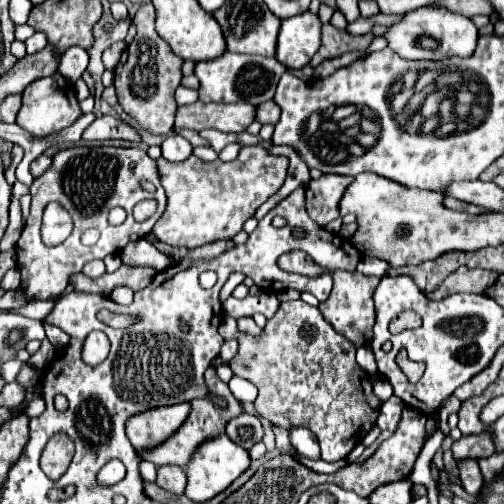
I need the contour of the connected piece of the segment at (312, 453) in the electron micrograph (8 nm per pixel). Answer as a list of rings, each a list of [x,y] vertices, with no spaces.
[[[291,428],[289,430],[289,440],[299,454],[303,454],[307,458],[313,458],[313,460],[319,460],[319,444],[307,428]]]

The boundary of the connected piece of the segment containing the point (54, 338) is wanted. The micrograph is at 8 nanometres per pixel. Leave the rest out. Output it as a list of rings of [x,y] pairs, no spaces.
[[[45,324],[45,334],[47,334],[47,340],[55,346],[55,348],[63,348],[69,344],[69,336],[57,328],[57,326],[51,326],[51,324]]]

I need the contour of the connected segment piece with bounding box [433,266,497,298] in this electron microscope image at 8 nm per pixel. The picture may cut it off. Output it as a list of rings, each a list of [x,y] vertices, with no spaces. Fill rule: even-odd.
[[[463,266],[463,268],[457,268],[455,274],[451,274],[447,280],[443,280],[443,284],[439,288],[435,288],[433,296],[435,298],[445,298],[447,294],[455,294],[455,292],[485,294],[485,290],[489,286],[487,282],[495,284],[497,274],[489,272],[489,270],[469,270],[469,268]]]

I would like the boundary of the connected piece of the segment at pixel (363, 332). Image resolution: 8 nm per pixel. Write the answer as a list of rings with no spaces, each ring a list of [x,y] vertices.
[[[335,270],[333,272],[333,290],[327,302],[321,304],[323,318],[347,340],[351,340],[357,348],[371,342],[371,332],[375,324],[375,304],[373,304],[373,292],[379,286],[381,278],[363,276],[359,272],[345,272]]]

